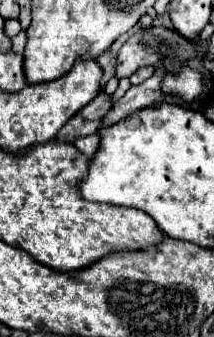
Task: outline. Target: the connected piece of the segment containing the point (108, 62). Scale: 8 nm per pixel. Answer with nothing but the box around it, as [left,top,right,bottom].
[96,44,118,92]

